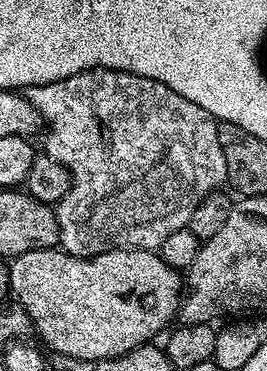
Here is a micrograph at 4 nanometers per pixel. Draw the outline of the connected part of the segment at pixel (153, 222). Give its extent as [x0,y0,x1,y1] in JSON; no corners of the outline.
[27,69,227,257]

